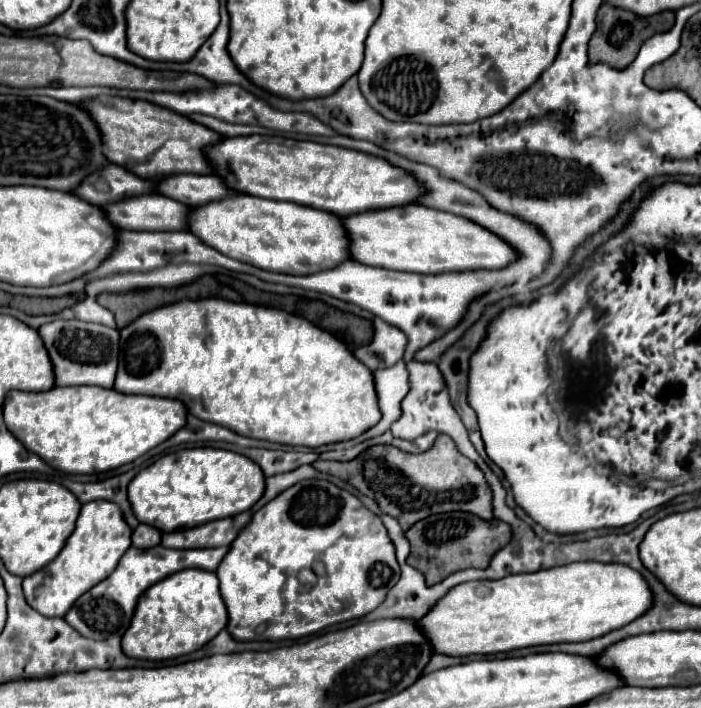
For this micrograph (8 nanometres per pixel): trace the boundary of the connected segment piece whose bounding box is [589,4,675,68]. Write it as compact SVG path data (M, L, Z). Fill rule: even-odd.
M601 4L597 12L597 38L589 40L589 50L597 50L597 62L605 62L613 68L617 68L617 62L629 62L629 50L637 50L637 42L645 42L657 32L665 32L673 26L675 22L675 12L661 12L655 16L641 18L633 14L631 10Z

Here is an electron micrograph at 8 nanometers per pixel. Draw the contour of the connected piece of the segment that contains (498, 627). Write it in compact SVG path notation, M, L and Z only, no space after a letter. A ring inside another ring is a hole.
M573 562L567 566L547 568L533 574L513 574L501 580L481 580L465 582L449 590L437 606L417 620L431 638L433 650L447 656L467 656L467 654L499 654L517 648L529 648L539 644L557 642L585 642L597 636L605 636L613 630L627 626L629 622L641 618L655 604L653 590L649 582L627 564L601 564L601 562Z

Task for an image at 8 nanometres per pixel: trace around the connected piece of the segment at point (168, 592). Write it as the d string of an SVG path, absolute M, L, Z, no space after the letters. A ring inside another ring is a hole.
M189 568L153 584L139 598L135 616L129 630L123 634L121 646L131 658L169 660L199 650L213 640L225 624L227 612L219 594L217 574Z

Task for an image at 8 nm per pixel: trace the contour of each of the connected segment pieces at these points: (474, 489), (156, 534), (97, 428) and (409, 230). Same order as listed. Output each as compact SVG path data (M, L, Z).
M439 434L433 450L425 454L405 454L395 446L371 446L351 462L315 462L315 468L341 480L351 482L365 496L379 502L383 514L399 520L403 530L409 530L415 522L439 514L439 512L471 512L483 520L493 518L493 494L487 486L481 468L465 458L449 436Z
M139 524L137 530L133 530L133 546L137 548L153 548L161 542L161 532L153 526L147 526L147 524Z
M57 386L47 392L9 392L5 396L3 406L5 424L15 434L15 438L21 440L27 450L41 456L49 466L69 474L107 472L127 462L133 462L147 450L171 438L177 430L181 430L187 422L187 414L189 414L187 406L179 400L123 394L101 386L69 386L69 388Z
M421 204L415 206L399 206L397 210L373 210L373 214L355 214L353 218L343 218L345 230L349 228L349 240L353 242L353 260L365 262L367 266L381 266L381 268L391 268L391 270L401 270L401 272L465 272L465 270L499 270L509 266L519 258L519 252L507 244L503 238L493 234L491 230L477 226L475 222L427 208Z

